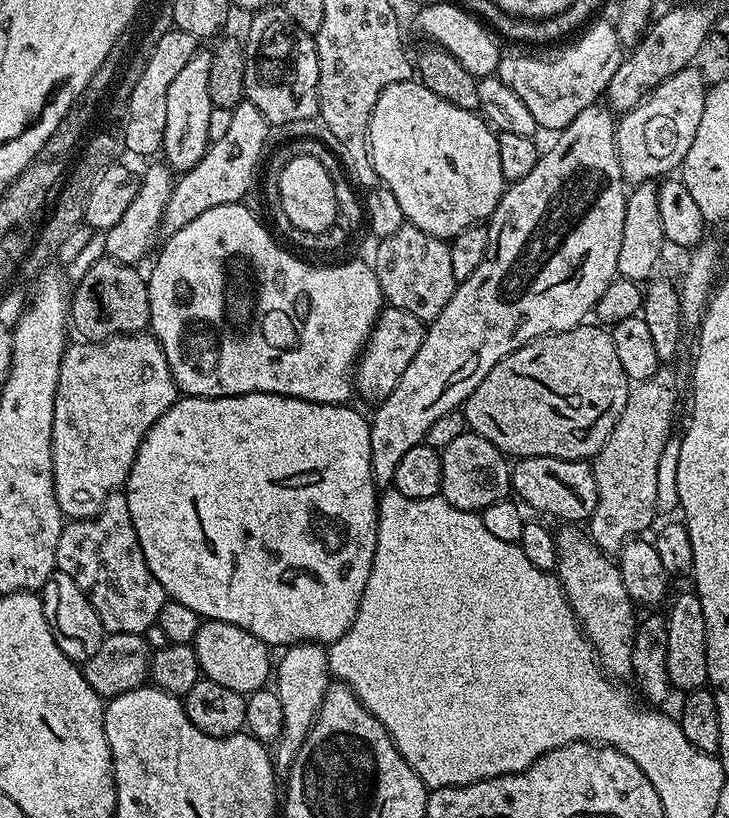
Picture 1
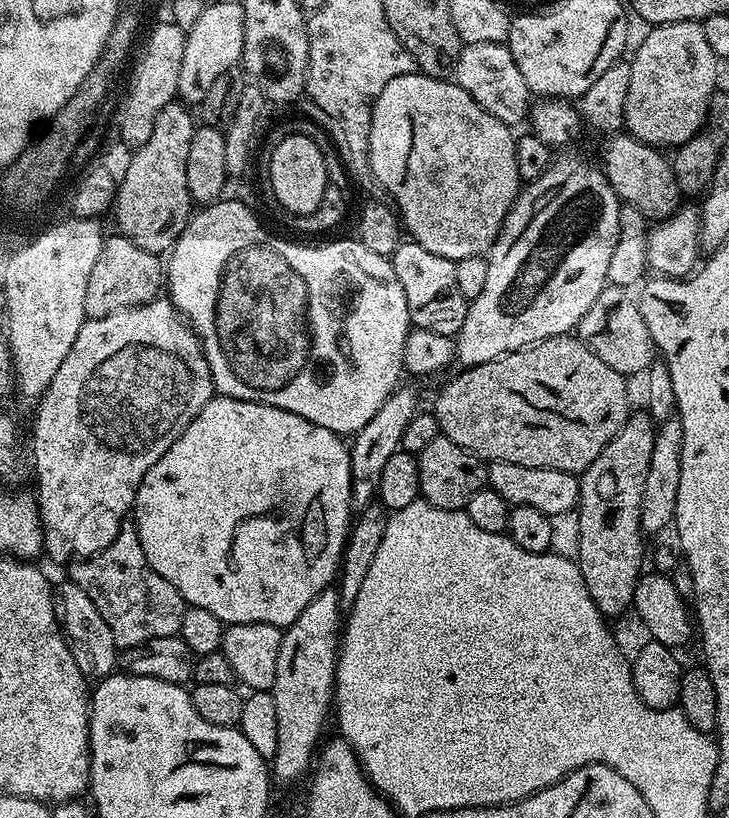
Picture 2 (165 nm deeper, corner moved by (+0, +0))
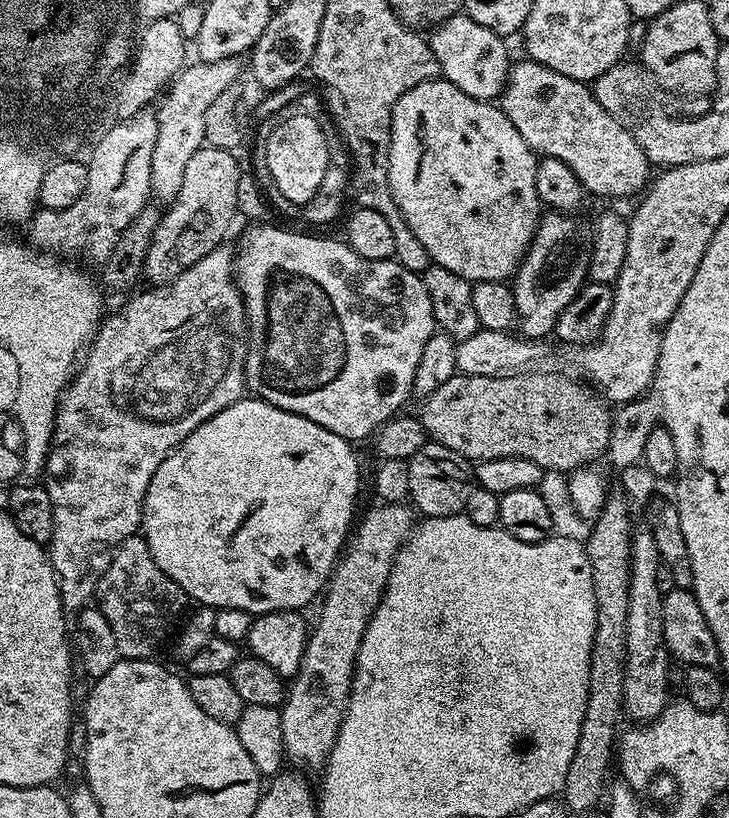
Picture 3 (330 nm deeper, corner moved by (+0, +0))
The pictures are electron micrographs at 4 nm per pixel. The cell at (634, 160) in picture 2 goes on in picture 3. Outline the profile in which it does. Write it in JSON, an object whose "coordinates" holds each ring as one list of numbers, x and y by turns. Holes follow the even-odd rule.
{"coordinates":[[527,58,517,59,508,71,498,107,514,122,514,130,522,134,533,152,566,162,582,182,585,193,632,196,645,191,650,180,650,165,642,146,634,142,630,130,618,126,618,122,602,110,585,81,566,78,566,74,558,74,558,70,550,70]]}

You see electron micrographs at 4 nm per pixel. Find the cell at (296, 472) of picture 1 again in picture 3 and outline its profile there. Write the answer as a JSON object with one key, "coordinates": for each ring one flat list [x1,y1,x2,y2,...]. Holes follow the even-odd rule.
{"coordinates":[[241,398,226,410,211,416,202,426,198,426,173,450,154,470,154,478,150,478,150,486,144,499,142,517,142,535,150,546,150,554,154,562,184,591,189,601,197,600,200,606,217,608,237,608,253,614,261,612,295,612,304,610,312,599,323,593,332,569,341,555,342,549,350,535,354,524,352,511,356,508,356,495,360,492,360,464,352,453,353,445,338,434,318,426,318,422,310,422,310,418,302,418,293,412,282,410,273,404,267,404,259,398]]}

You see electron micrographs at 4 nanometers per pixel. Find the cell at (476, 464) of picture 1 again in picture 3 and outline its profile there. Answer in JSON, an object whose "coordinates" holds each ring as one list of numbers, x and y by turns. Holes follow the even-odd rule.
{"coordinates":[[426,442,407,461,410,470,408,494,415,511,421,517,458,516,463,513,466,501,478,486,476,473,468,459,446,446]]}

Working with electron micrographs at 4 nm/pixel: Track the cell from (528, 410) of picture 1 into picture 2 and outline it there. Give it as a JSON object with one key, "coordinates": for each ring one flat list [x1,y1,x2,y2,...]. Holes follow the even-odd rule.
{"coordinates":[[569,334,460,370,437,394,434,411,441,436,450,438,450,442,458,442,458,446,485,462,510,462,518,466,583,474,628,420,628,384,618,370,610,370,594,350]]}

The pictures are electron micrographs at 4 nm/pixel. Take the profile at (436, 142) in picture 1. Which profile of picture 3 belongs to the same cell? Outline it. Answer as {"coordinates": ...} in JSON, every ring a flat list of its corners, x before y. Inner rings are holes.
{"coordinates":[[427,80,402,94,392,111,388,177,402,218,426,246,433,264,454,270,469,282,511,281,540,224,542,205,534,184,537,153,514,130,495,103,464,94,448,80]]}

